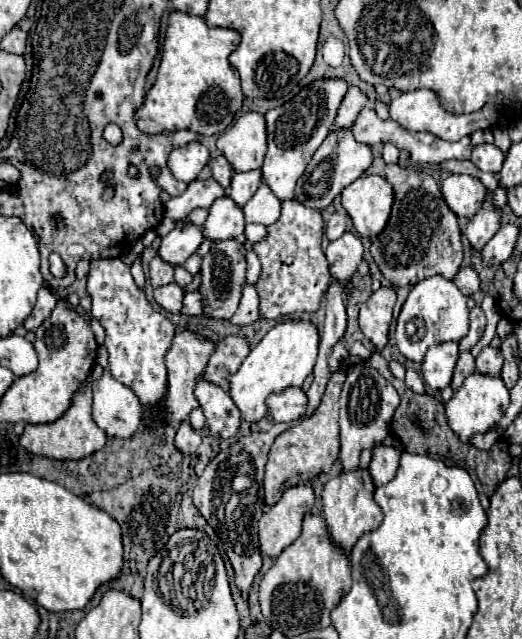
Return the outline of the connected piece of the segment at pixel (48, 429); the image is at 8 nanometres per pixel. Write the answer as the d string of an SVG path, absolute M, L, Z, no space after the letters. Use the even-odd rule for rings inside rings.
M96 363L92 373L88 375L88 379L84 379L80 389L76 391L72 405L60 419L56 419L52 423L44 423L44 425L26 425L26 429L20 437L20 445L34 455L44 455L44 457L52 457L52 459L84 459L84 457L92 455L94 451L102 449L106 443L106 435L92 419L92 383L96 377L102 375L102 371L104 369Z

